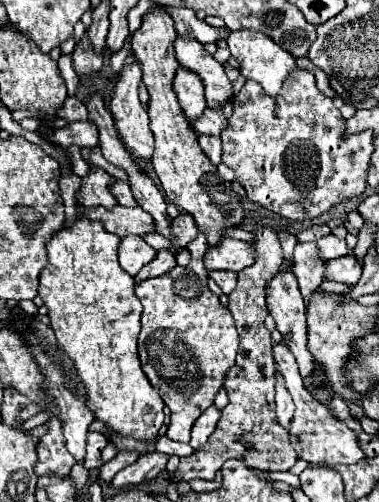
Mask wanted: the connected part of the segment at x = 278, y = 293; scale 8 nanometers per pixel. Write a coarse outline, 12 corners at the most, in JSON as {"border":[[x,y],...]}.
{"border":[[292,269],[266,285],[276,329],[286,337],[300,375],[312,373],[306,303]]}

